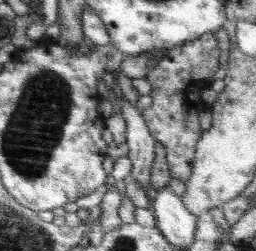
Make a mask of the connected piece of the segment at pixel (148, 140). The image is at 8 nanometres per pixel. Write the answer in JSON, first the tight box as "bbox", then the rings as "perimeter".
{"bbox":[119,93,155,200],"perimeter":[[[119,93],[119,103],[122,106],[122,118],[125,118],[129,126],[129,155],[127,156],[132,163],[130,175],[140,182],[143,188],[148,189],[148,197],[152,200],[153,192],[151,186],[151,168],[155,159],[155,140],[146,126],[141,110],[132,106],[127,98]]]}

